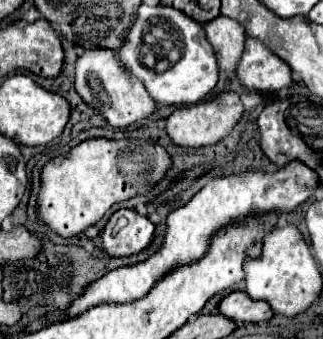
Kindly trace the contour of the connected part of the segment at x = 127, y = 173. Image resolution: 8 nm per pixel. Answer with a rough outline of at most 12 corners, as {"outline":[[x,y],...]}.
{"outline":[[89,138],[45,164],[39,220],[63,238],[171,168],[151,140]]}

